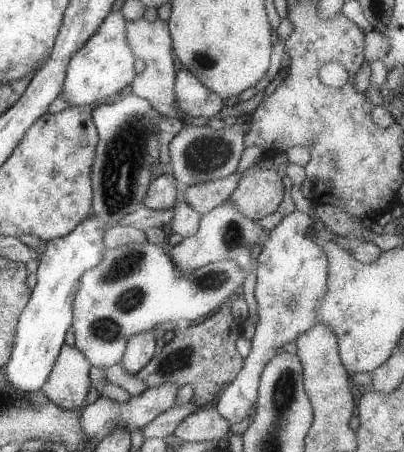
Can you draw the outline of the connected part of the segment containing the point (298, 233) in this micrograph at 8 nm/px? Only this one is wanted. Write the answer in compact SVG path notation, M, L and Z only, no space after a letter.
M294 210L289 215L283 216L281 221L275 225L275 228L264 233L263 238L259 241L261 251L259 251L259 255L255 256L253 262L253 268L256 273L254 297L258 307L255 333L250 339L249 353L242 359L241 369L233 378L233 381L220 392L219 397L217 397L217 403L215 403L217 413L231 424L241 421L251 413L251 407L256 403L256 391L260 373L267 361L277 352L283 350L285 343L293 342L297 335L305 333L305 331L316 325L313 307L315 307L317 299L325 293L327 259L325 259L325 255L321 251L319 242L313 236L312 231L315 227L316 224L310 215Z

